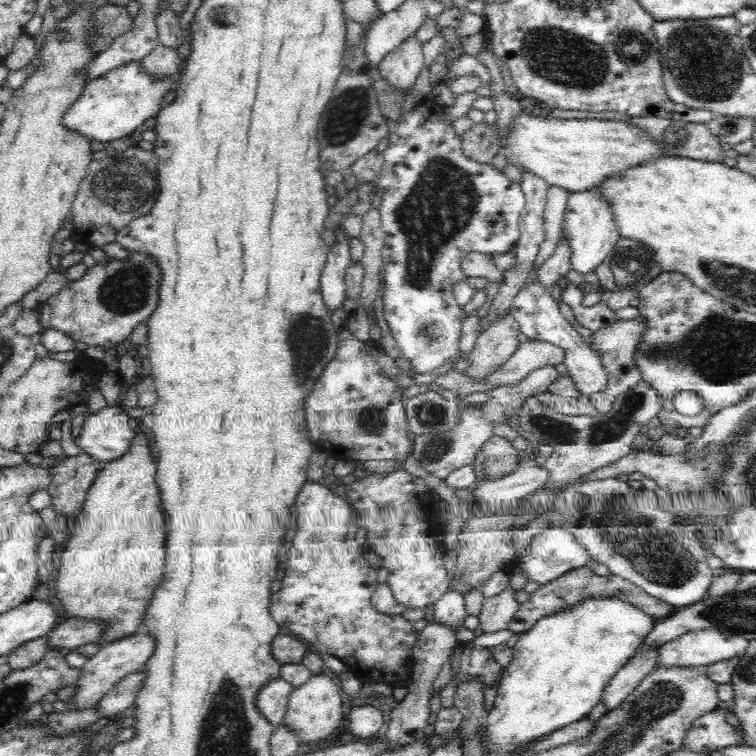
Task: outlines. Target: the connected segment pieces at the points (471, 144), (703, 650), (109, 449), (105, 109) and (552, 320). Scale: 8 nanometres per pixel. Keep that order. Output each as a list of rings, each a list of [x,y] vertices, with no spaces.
[[[483,120],[475,122],[461,137],[462,148],[466,157],[486,164],[501,152],[502,134],[496,125]]]
[[[714,630],[690,632],[664,643],[659,650],[659,666],[708,666],[743,655],[749,640]]]
[[[120,404],[107,405],[86,417],[74,442],[84,450],[84,454],[94,459],[96,465],[110,463],[124,456],[128,452],[128,447],[134,442],[135,432],[131,424],[126,413],[121,411]]]
[[[131,61],[111,69],[103,76],[89,81],[86,88],[61,117],[65,130],[80,135],[88,141],[108,143],[129,137],[146,120],[155,117],[162,108],[162,100],[175,87],[174,76],[164,79],[150,77],[142,69],[142,61]]]
[[[538,280],[526,283],[514,296],[509,314],[520,325],[521,333],[530,340],[547,342],[562,349],[563,363],[569,370],[574,386],[580,394],[591,397],[606,388],[608,375],[599,355],[589,347],[583,338],[582,330],[574,326],[567,317],[566,310],[552,297],[551,291],[552,289],[548,290]]]

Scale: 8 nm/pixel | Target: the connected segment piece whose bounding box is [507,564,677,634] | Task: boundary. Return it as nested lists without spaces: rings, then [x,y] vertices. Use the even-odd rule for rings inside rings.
[[[587,564],[566,572],[566,574],[552,580],[552,582],[540,585],[537,590],[530,593],[528,600],[518,606],[518,611],[508,624],[507,630],[521,634],[530,630],[538,620],[553,615],[556,611],[571,610],[572,606],[578,606],[583,600],[596,598],[621,598],[624,602],[640,609],[648,617],[656,621],[670,617],[677,609],[663,600],[650,596],[635,584],[624,580],[621,576],[612,574],[600,576],[594,573],[592,565]]]

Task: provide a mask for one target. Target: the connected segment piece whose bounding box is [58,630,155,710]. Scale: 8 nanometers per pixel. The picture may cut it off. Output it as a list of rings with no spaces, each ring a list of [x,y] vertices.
[[[141,630],[134,635],[124,636],[110,644],[104,644],[104,648],[92,655],[81,668],[81,675],[76,684],[77,693],[74,698],[71,698],[69,702],[59,704],[58,707],[65,710],[93,708],[120,678],[144,668],[149,657],[153,655],[154,648],[153,636]]]

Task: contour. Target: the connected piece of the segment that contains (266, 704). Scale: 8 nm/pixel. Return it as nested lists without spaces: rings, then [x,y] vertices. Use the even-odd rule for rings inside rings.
[[[278,677],[268,680],[256,695],[256,708],[273,727],[283,723],[289,696],[294,689],[290,683]]]

